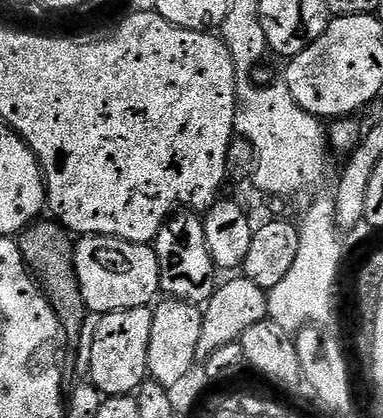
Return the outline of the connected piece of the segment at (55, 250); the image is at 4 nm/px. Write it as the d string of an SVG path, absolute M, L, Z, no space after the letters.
M40 218L18 233L17 243L23 255L23 261L27 264L31 275L35 277L35 283L43 289L43 295L47 297L57 314L60 333L65 340L67 336L69 343L77 343L82 338L83 331L85 331L84 336L88 331L89 309L85 302L85 294L81 294L81 282L77 278L76 241L73 239L72 233L54 219Z

